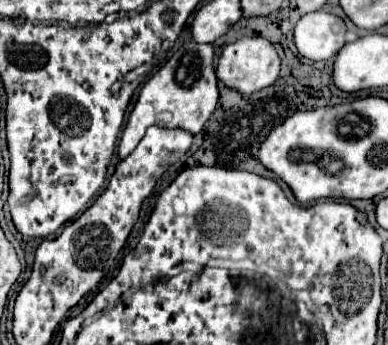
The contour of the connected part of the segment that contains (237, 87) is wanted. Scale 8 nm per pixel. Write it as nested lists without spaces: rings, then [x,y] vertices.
[[[241,38],[223,48],[215,74],[217,74],[219,82],[223,82],[227,88],[231,88],[239,94],[251,96],[251,94],[275,84],[275,80],[279,76],[279,56],[277,56],[275,46],[265,38]]]

